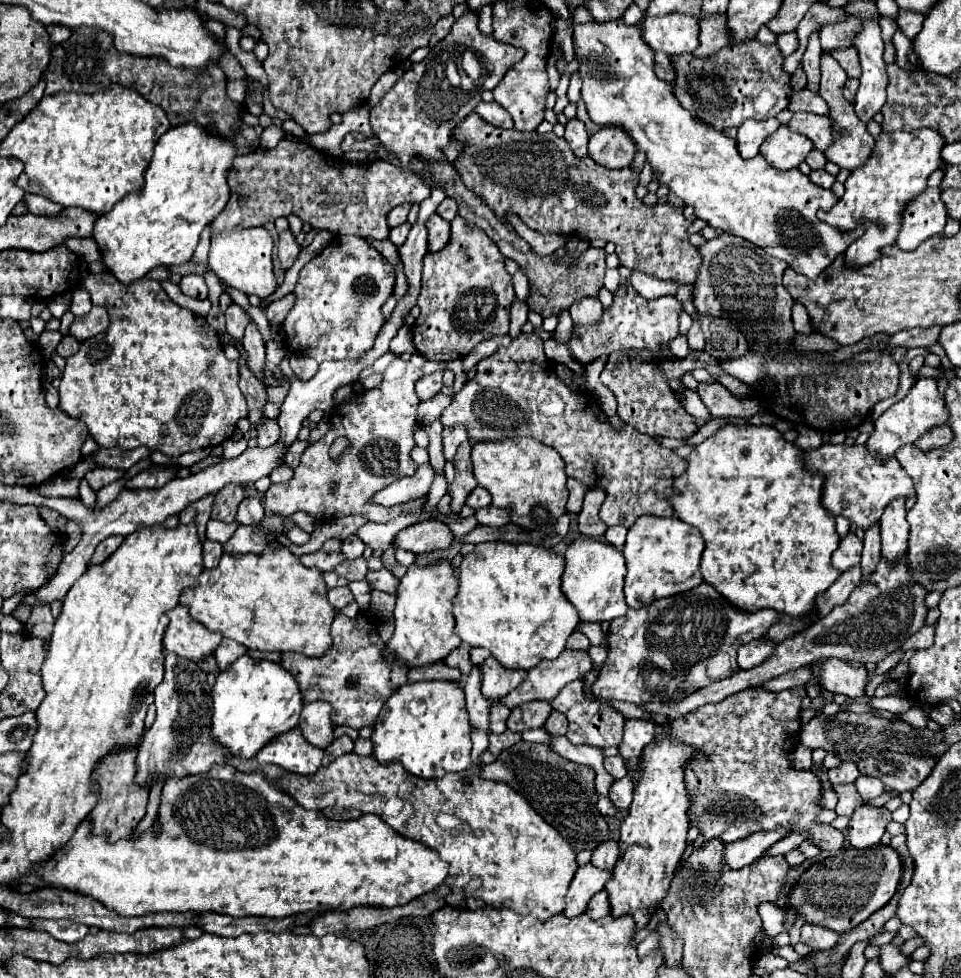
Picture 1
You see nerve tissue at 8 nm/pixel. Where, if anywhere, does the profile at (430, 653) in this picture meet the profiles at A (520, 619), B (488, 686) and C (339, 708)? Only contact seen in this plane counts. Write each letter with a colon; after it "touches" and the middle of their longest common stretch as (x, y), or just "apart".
A: touches (453, 613)
B: apart
C: touches (395, 656)

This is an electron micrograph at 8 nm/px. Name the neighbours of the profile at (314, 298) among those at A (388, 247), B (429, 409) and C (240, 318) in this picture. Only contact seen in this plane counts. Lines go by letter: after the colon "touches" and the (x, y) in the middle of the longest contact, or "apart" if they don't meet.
A: touches (379, 252)
B: apart
C: apart

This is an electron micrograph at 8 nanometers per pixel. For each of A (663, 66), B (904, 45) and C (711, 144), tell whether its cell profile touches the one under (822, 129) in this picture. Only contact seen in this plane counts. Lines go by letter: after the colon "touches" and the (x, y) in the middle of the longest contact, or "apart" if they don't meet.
A: apart
B: apart
C: apart

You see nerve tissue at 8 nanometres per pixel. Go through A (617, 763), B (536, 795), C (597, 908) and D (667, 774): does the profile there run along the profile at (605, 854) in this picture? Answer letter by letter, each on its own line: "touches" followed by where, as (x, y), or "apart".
A: apart
B: touches (600, 845)
C: apart
D: touches (618, 855)

